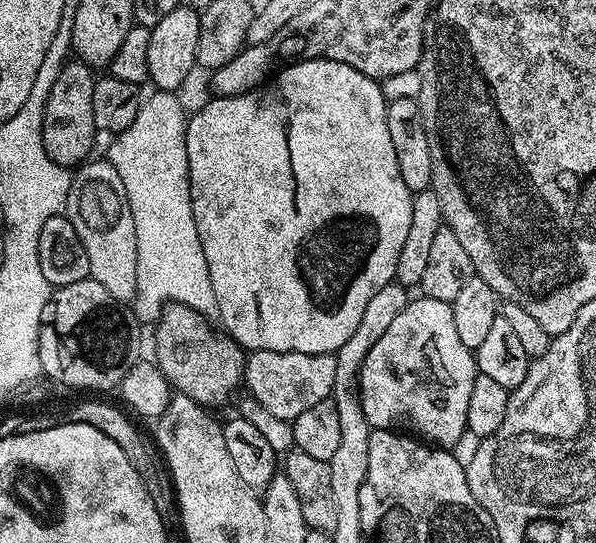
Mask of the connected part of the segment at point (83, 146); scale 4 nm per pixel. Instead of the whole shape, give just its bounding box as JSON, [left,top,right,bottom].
[43,59,97,167]

